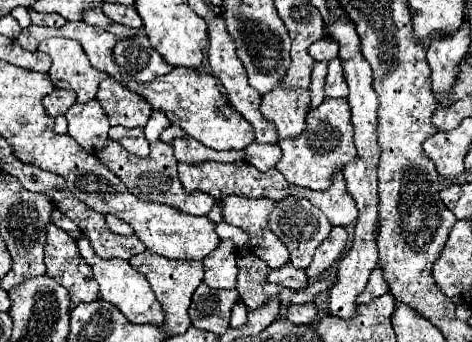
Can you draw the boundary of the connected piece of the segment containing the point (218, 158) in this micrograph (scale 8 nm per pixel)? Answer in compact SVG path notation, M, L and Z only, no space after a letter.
M190 136L174 140L172 148L174 148L174 156L178 162L190 162L190 164L210 162L210 160L212 162L236 162L244 158L244 152L218 152L200 144L198 140Z

